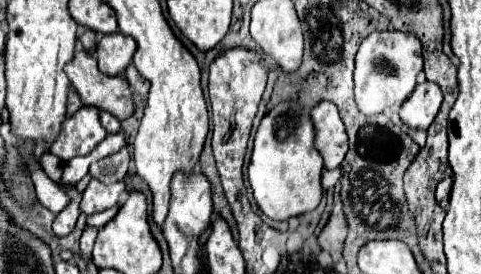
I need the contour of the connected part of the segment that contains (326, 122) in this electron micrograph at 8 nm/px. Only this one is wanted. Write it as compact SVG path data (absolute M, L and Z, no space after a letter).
M319 101L309 111L309 117L315 125L315 147L325 159L325 167L339 167L347 153L347 133L337 107L329 101Z

